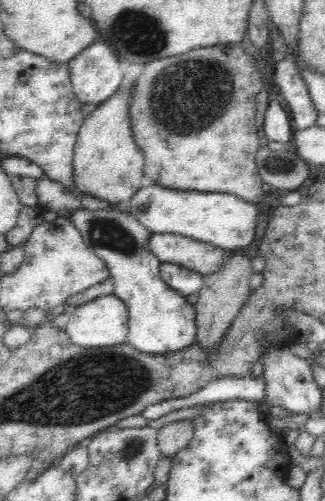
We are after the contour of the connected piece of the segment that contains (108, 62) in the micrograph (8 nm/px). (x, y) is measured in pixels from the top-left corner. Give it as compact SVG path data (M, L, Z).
M101 39L68 61L70 80L82 104L103 103L121 85L124 65L116 51Z

